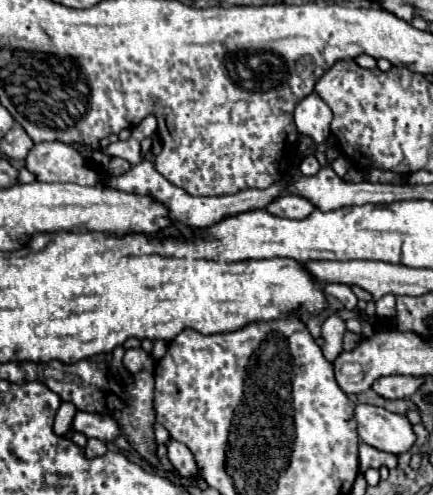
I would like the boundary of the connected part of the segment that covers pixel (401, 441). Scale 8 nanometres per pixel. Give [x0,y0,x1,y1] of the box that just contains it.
[355,404,417,454]

